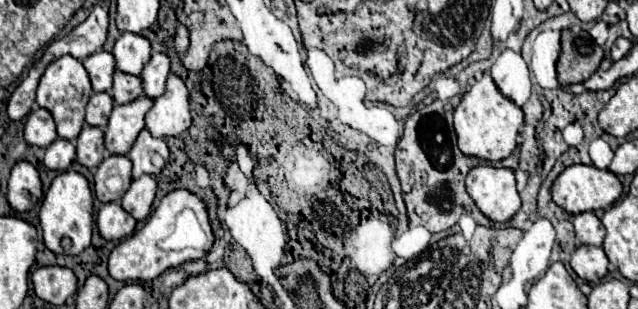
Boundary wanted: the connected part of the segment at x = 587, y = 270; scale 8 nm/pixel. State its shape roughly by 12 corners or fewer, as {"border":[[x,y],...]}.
{"border":[[580,245],[570,259],[576,275],[590,285],[608,273],[602,247]]}

